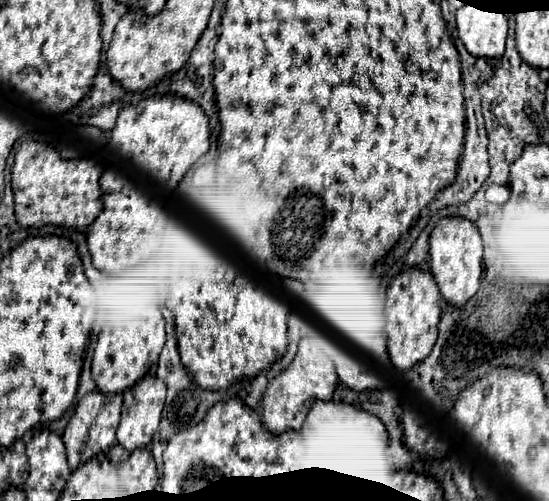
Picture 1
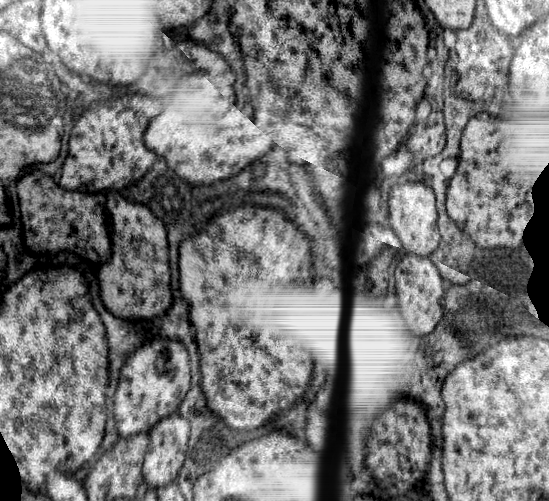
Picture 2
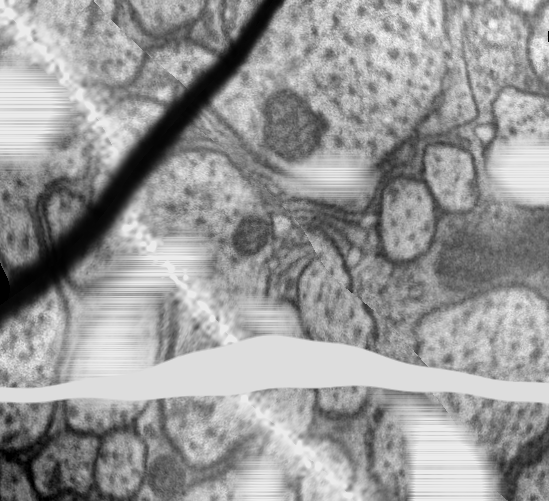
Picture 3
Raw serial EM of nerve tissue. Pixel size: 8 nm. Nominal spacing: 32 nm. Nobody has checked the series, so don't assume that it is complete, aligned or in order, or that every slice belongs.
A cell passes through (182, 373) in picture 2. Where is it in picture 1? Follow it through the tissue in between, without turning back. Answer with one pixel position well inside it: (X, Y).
(128, 347)

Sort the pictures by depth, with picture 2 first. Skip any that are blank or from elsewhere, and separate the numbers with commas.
2, 3, 1

